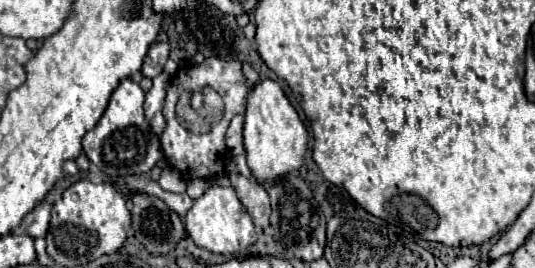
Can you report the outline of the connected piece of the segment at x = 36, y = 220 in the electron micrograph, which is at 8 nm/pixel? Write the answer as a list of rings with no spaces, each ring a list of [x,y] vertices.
[[[42,201],[36,209],[32,209],[24,217],[24,221],[16,229],[16,233],[18,235],[28,235],[32,239],[44,237],[46,231],[48,231],[48,225],[50,225],[50,211],[52,211],[52,205],[48,201]]]

